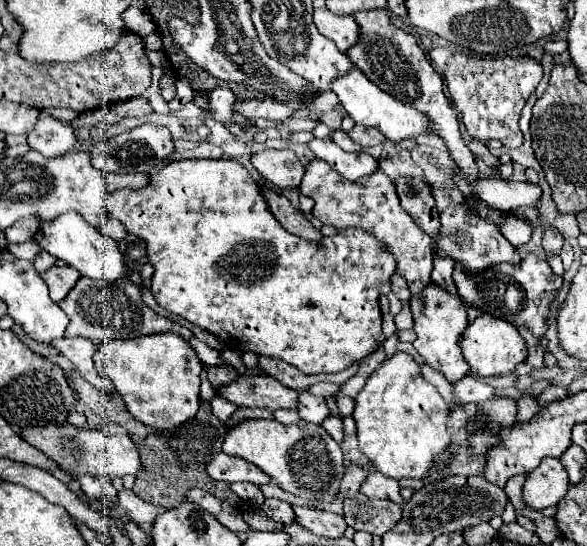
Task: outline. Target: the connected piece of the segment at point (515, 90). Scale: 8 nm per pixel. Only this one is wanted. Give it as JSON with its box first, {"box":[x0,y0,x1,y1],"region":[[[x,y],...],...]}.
{"box":[430,47,543,149],"region":[[[436,47],[430,51],[432,65],[444,75],[452,103],[462,115],[466,131],[488,143],[490,139],[500,139],[506,149],[518,149],[524,143],[522,131],[518,127],[522,107],[534,93],[543,76],[543,68],[532,57],[466,57],[464,53],[454,53],[446,47]]]}

